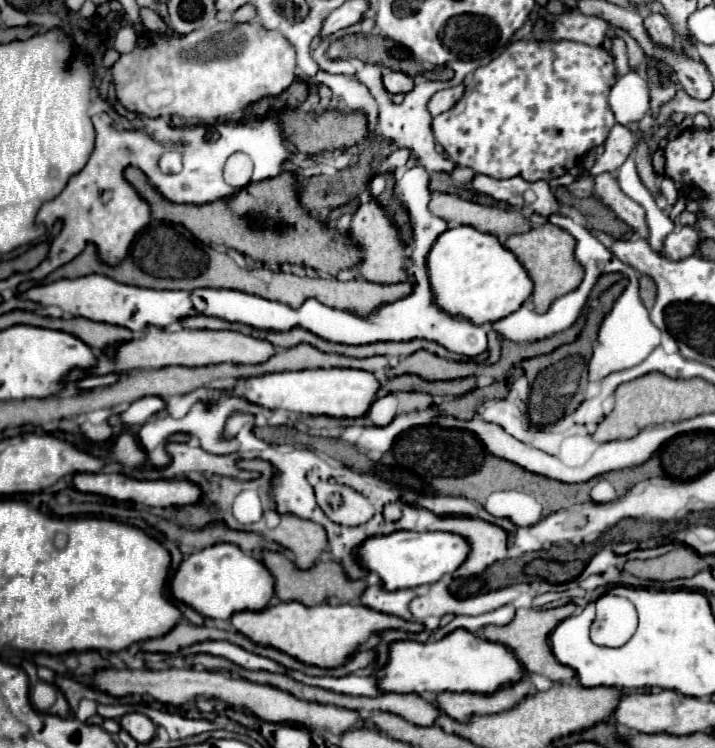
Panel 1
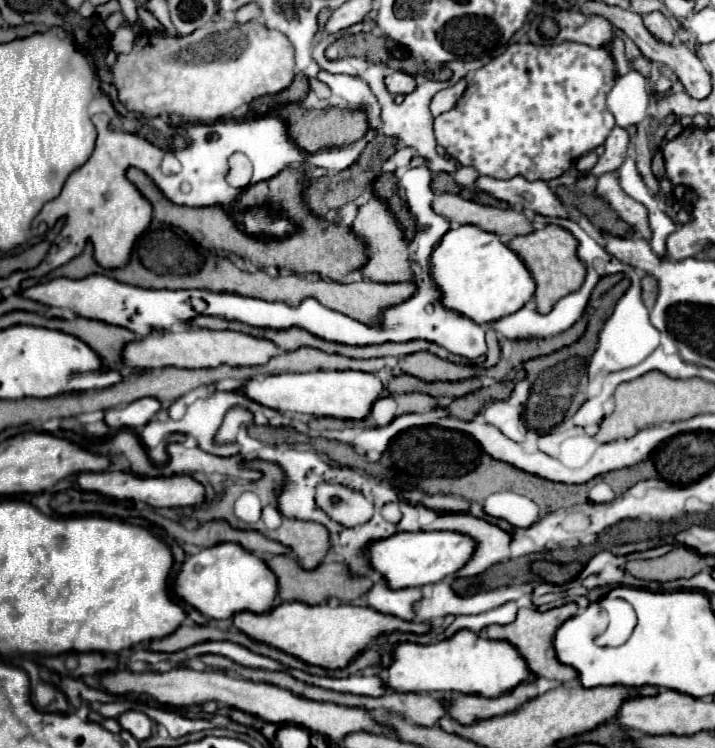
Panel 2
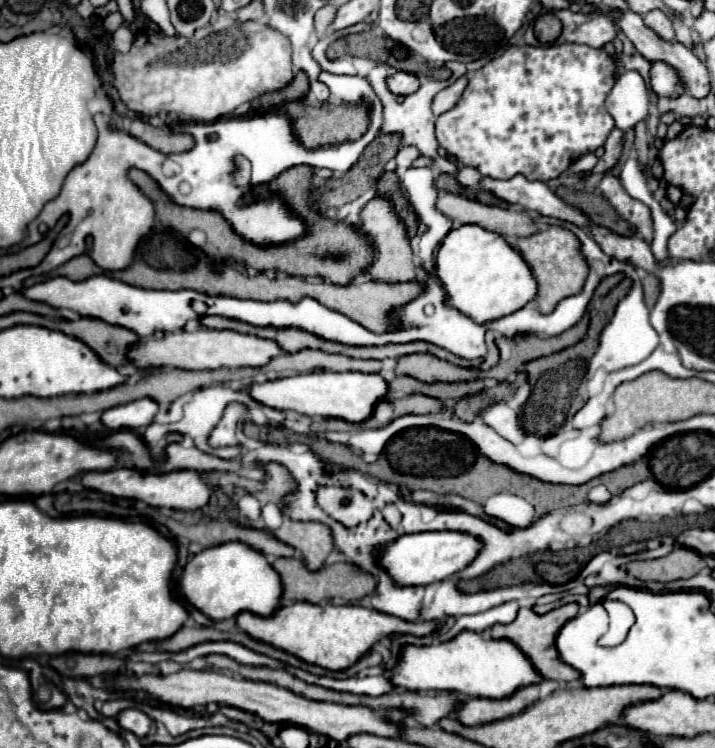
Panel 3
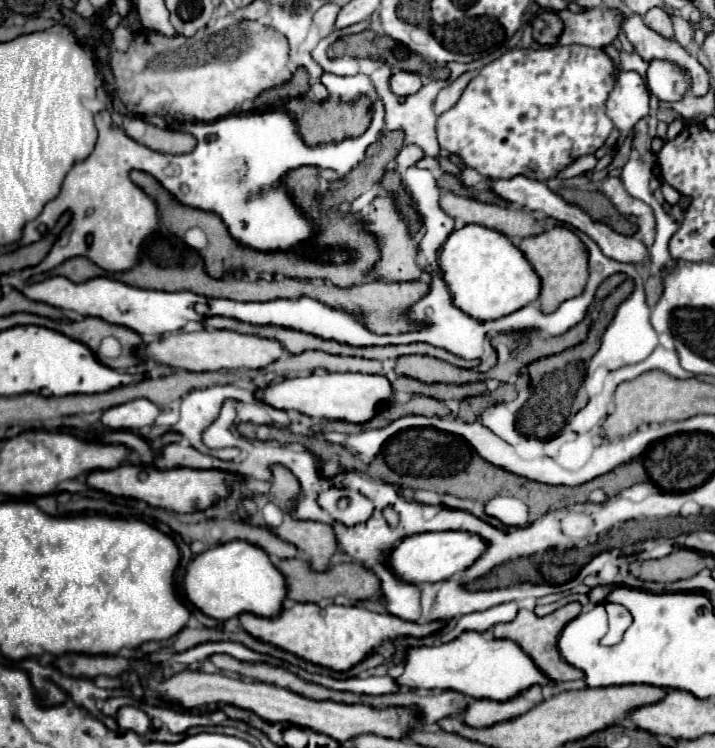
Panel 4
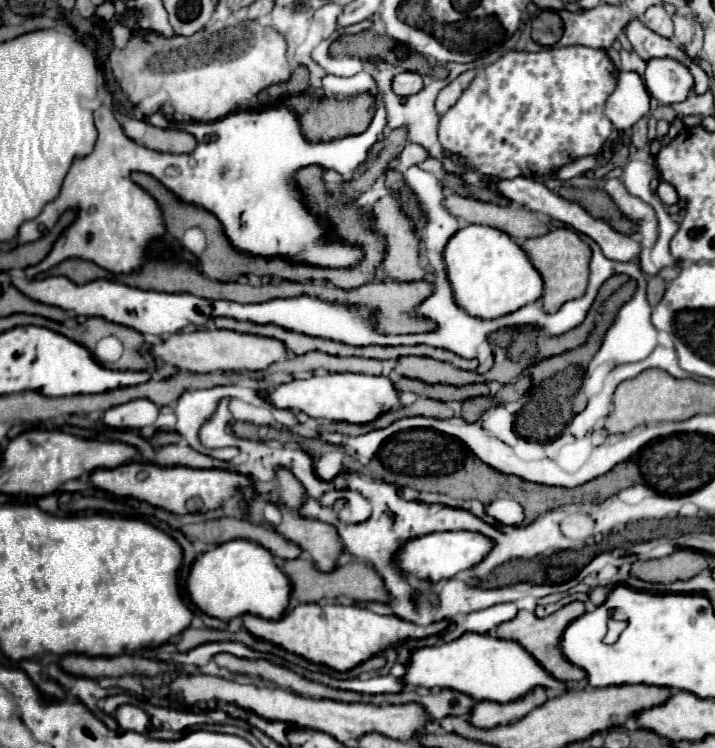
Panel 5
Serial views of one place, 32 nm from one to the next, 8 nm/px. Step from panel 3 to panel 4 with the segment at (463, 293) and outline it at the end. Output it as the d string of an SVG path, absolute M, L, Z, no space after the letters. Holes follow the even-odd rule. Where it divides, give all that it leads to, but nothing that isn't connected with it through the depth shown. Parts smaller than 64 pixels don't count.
M468 224L454 230L440 250L440 268L454 304L480 322L512 314L540 296L540 278L522 250L502 232L486 226Z

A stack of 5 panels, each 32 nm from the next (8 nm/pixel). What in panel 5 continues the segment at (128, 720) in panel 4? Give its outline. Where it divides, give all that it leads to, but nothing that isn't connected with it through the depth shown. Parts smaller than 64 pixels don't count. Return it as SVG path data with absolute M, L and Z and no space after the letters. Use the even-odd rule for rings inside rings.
M130 704L118 706L118 710L114 712L114 718L118 720L122 730L132 730L132 732L146 732L146 728L150 724L148 714L142 708L130 706Z

